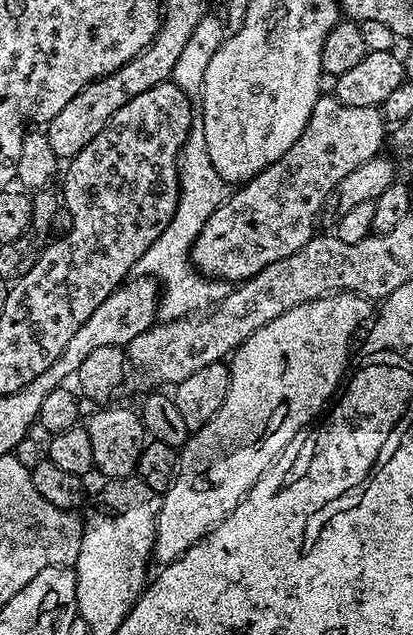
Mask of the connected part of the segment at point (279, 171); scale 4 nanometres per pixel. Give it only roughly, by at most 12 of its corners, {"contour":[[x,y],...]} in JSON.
{"contour":[[319,95],[292,150],[231,191],[190,250],[251,280],[316,235],[383,151],[378,108]]}

